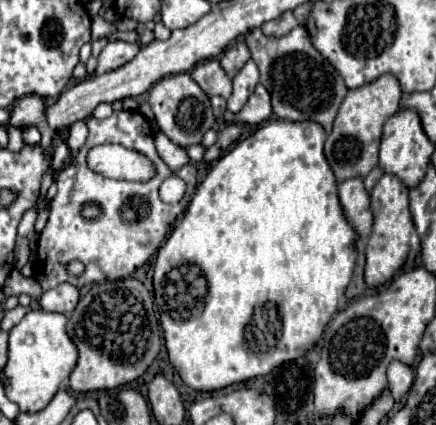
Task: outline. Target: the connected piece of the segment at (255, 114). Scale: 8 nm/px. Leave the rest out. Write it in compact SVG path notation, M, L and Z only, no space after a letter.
M258 85L256 91L250 95L248 103L244 105L242 111L238 113L230 113L226 111L224 113L224 119L226 121L234 121L234 123L246 123L246 125L258 125L266 119L270 119L272 115L272 105L270 105L270 93Z

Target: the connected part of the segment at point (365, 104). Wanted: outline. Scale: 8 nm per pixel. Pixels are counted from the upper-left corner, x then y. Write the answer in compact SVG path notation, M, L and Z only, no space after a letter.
M382 75L372 83L366 83L358 89L350 89L346 99L340 105L340 111L334 121L334 129L326 139L324 153L336 175L336 181L350 177L366 177L370 169L378 163L378 147L382 139L384 121L398 111L402 99L400 83L394 75Z

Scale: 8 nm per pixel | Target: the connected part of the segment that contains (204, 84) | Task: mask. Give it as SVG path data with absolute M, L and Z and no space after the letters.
M210 59L210 61L204 61L204 63L198 63L192 71L190 71L190 77L198 83L198 87L214 97L214 95L220 95L224 99L228 99L232 95L232 81L230 77L224 73L224 69L220 67L220 63L216 59Z

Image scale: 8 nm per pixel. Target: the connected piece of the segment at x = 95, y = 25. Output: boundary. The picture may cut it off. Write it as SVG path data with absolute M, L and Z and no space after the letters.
M102 17L92 19L92 41L100 39L100 37L106 37L110 31L112 31L112 25L106 23Z

